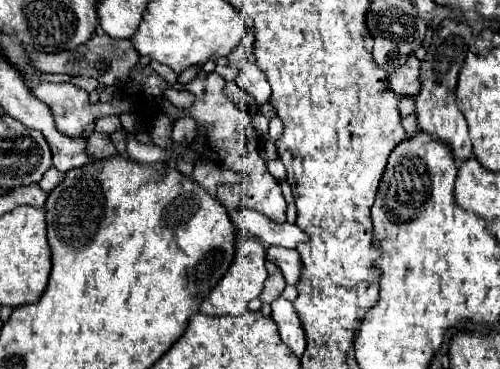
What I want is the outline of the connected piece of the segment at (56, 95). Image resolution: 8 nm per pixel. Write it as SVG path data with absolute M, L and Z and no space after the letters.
M28 82L28 88L32 90L32 94L34 94L36 98L40 98L42 102L48 104L48 108L50 108L52 114L54 114L56 128L58 128L62 134L70 136L70 138L78 138L78 136L82 136L82 132L86 130L86 126L92 124L92 122L96 122L96 120L102 118L102 116L110 116L110 114L118 116L118 114L128 112L128 110L132 108L132 104L130 104L126 98L114 98L112 102L90 104L88 92L82 90L82 88L78 88L78 86L74 86L74 84L70 84L70 82L60 82L60 84L48 84L48 82L42 82L42 84L38 84L36 88Z

